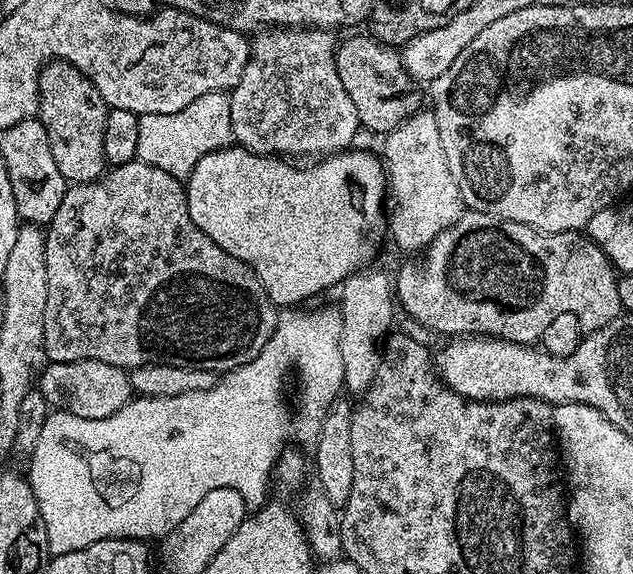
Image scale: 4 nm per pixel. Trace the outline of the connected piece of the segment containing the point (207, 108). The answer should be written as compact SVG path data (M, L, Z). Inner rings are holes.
M213 91L196 97L196 101L184 105L180 113L139 115L136 156L141 162L156 165L156 169L164 169L172 177L185 181L190 178L192 169L196 169L200 157L231 146L233 138L230 96L224 91Z

